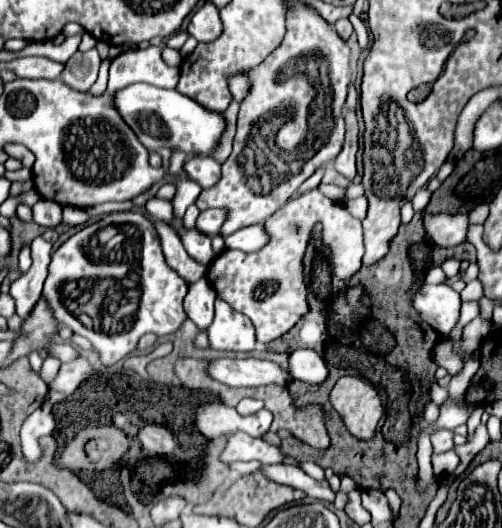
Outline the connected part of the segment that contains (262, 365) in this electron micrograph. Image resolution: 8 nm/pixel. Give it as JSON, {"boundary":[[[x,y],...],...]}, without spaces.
{"boundary":[[[216,358],[208,362],[208,376],[228,386],[266,386],[280,384],[286,386],[292,382],[292,376],[282,370],[278,364],[260,358]]]}

